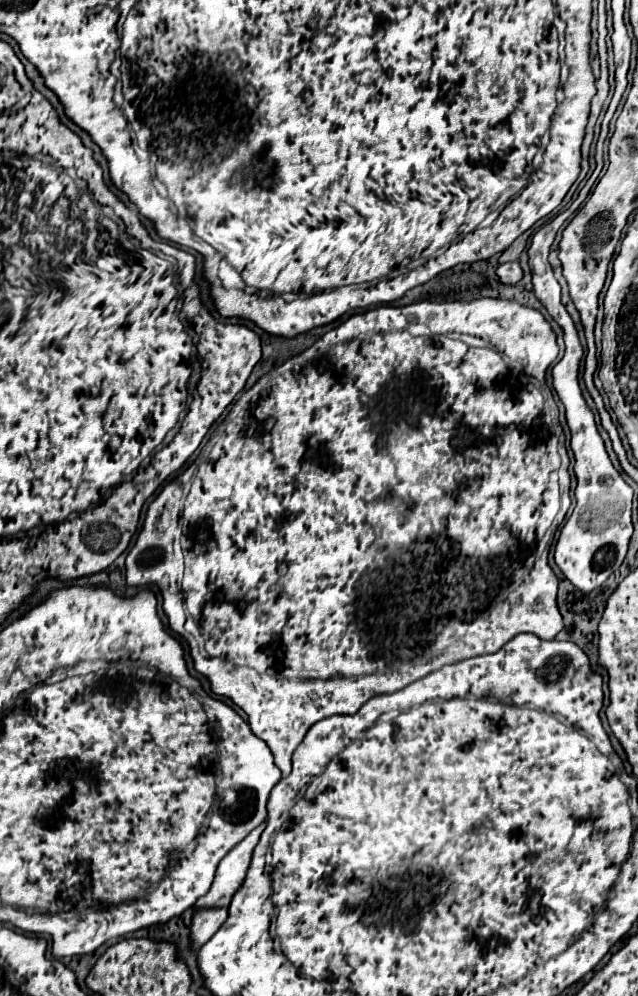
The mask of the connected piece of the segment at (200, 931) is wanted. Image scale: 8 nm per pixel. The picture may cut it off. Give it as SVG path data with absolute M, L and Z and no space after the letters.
M226 908L198 912L190 924L192 950L198 950L206 940L210 940L214 936L214 932L218 930L218 926L222 926L224 920L226 920Z

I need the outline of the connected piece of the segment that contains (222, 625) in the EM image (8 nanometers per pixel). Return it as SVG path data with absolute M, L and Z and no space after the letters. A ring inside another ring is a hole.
M421 300L402 308L378 306L362 314L354 314L338 328L326 332L314 346L290 362L274 368L250 390L246 390L232 406L224 422L216 428L212 440L202 450L200 458L192 464L192 470L186 468L180 472L150 502L142 530L126 556L126 582L130 586L156 584L162 590L162 608L172 626L180 626L178 634L188 640L195 669L210 680L214 694L234 700L234 704L238 704L248 714L250 728L270 746L282 776L290 772L290 756L314 722L334 714L354 714L374 694L400 690L402 686L408 686L410 682L446 664L496 652L516 634L532 632L542 640L550 640L556 638L556 634L564 628L560 610L556 606L558 578L548 564L552 538L571 505L571 499L568 498L570 459L558 419L558 406L551 388L546 384L546 370L556 360L556 356L556 334L544 316L538 310L512 300ZM410 324L414 324L416 332L410 328ZM462 336L474 342L464 342ZM182 516L188 518L186 538L180 538ZM510 560L518 560L520 566L516 566L514 576L508 578L508 568L512 566Z

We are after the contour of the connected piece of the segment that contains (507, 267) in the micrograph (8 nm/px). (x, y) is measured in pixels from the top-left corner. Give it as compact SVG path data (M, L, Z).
M508 262L508 264L498 266L496 274L498 274L502 284L516 284L522 280L522 268L518 262Z

